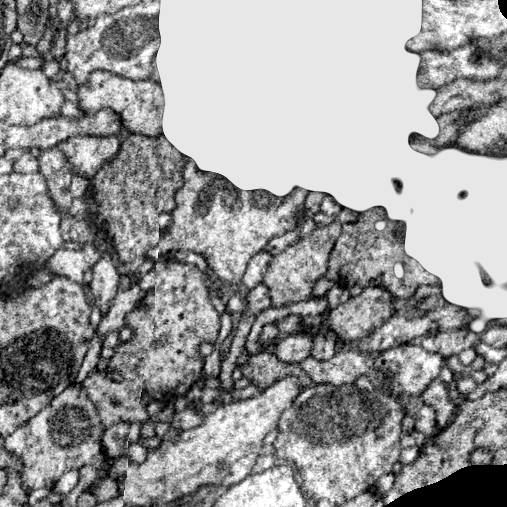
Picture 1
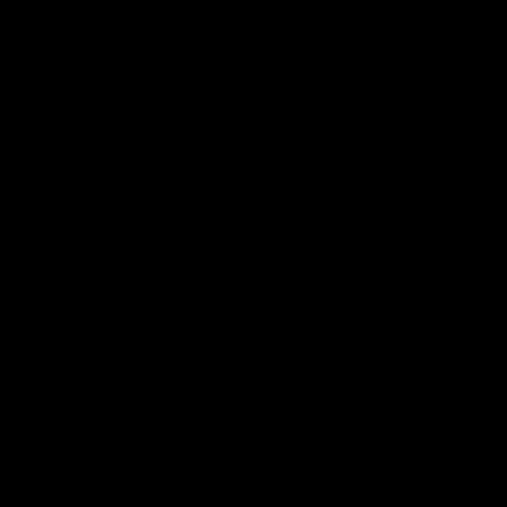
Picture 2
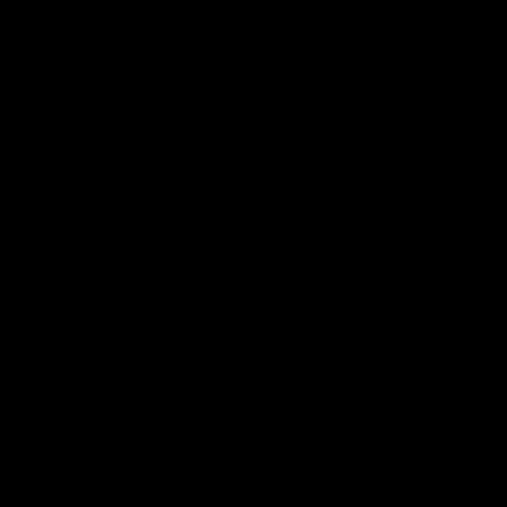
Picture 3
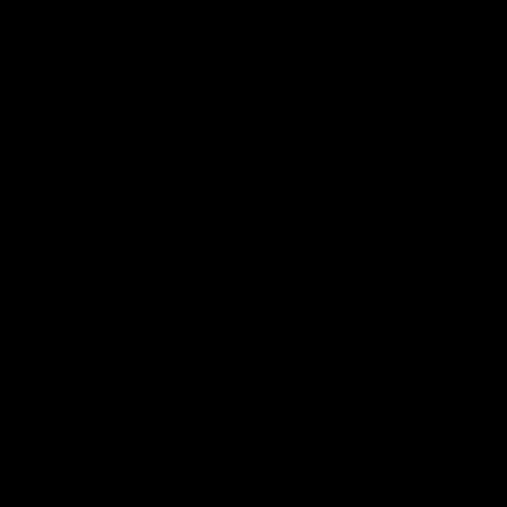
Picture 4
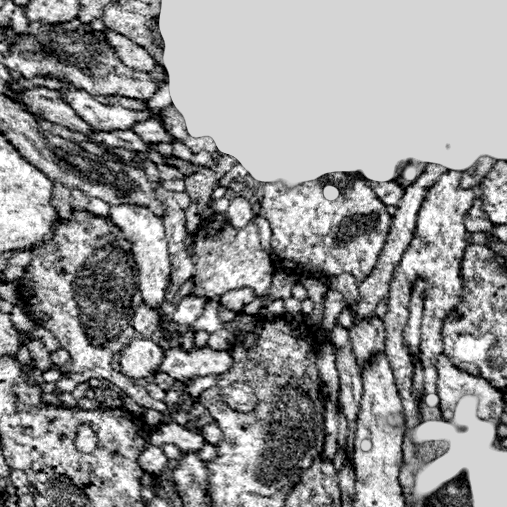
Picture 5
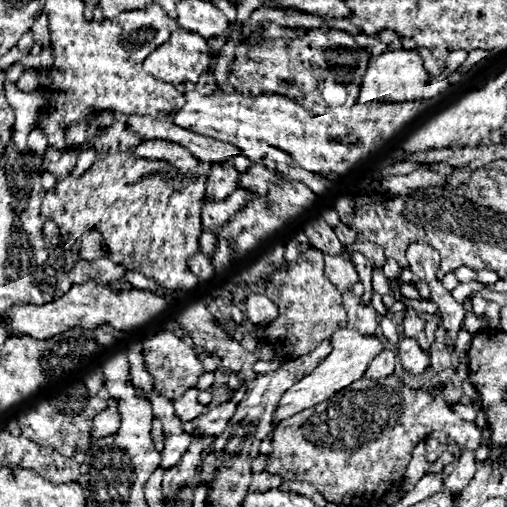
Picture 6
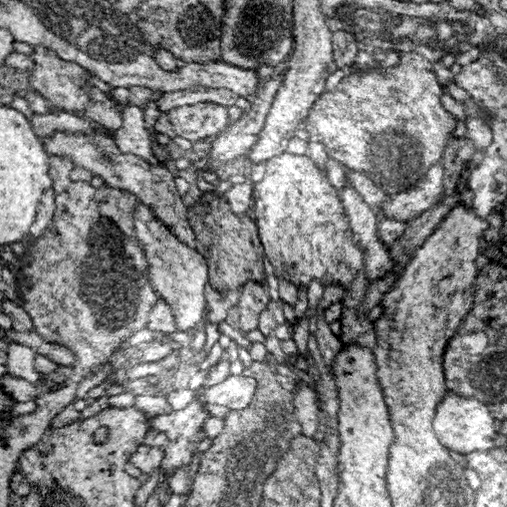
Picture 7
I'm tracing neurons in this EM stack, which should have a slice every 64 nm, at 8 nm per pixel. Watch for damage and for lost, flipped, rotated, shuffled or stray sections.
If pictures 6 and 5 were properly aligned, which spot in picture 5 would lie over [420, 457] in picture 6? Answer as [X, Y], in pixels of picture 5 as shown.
[52, 342]

